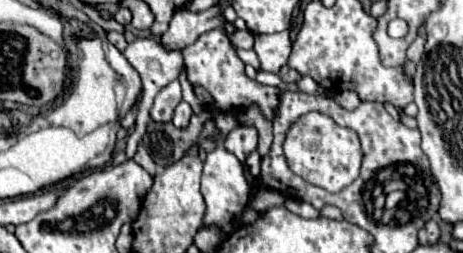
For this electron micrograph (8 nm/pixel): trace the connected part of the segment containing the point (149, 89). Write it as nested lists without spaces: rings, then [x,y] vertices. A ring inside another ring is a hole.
[[[135,39],[133,43],[127,45],[127,49],[123,51],[123,55],[127,57],[127,61],[137,69],[137,73],[141,75],[141,81],[143,81],[143,93],[141,93],[141,101],[139,101],[139,113],[137,113],[137,123],[135,123],[135,131],[129,135],[127,139],[127,157],[131,159],[135,155],[135,149],[145,133],[145,127],[149,123],[149,111],[151,111],[151,105],[153,105],[153,99],[155,95],[165,87],[169,85],[173,79],[179,77],[181,69],[183,69],[183,57],[181,57],[181,51],[167,51],[163,49],[163,45],[157,41],[157,39]]]

